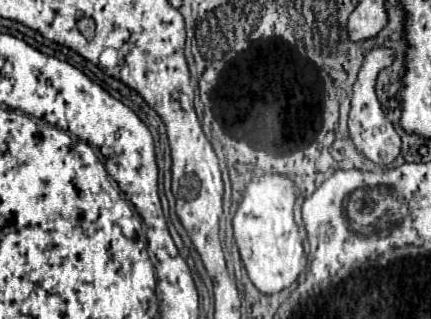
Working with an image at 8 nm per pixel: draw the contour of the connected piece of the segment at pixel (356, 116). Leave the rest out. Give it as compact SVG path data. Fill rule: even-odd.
M374 49L366 59L364 59L364 65L362 65L362 71L354 83L354 97L352 97L352 111L350 111L350 121L348 121L348 127L350 127L350 137L354 141L354 145L374 163L378 165L388 165L392 163L398 155L400 155L400 137L394 129L394 125L386 119L378 99L376 99L376 93L374 93L374 81L376 81L376 75L380 69L384 67L390 67L394 61L394 49Z

